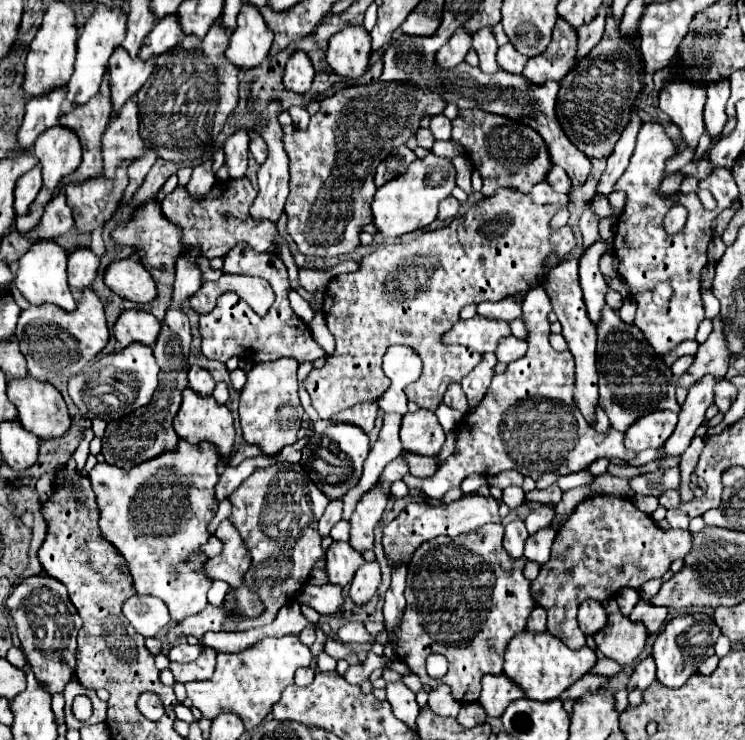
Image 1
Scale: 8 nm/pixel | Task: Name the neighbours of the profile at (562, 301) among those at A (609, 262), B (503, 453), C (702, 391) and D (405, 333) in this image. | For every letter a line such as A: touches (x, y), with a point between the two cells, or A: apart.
A: apart
B: touches (572, 390)
C: apart
D: touches (545, 277)

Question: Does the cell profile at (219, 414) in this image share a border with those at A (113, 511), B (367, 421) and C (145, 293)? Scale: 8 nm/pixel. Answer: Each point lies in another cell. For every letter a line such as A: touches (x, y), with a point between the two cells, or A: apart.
A: touches (203, 442)
B: apart
C: apart

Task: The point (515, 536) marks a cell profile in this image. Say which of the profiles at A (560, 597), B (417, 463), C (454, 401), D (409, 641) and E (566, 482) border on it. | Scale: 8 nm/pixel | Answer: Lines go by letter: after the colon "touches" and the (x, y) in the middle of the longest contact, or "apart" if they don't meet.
A: apart
B: apart
C: apart
D: touches (505, 549)
E: apart

